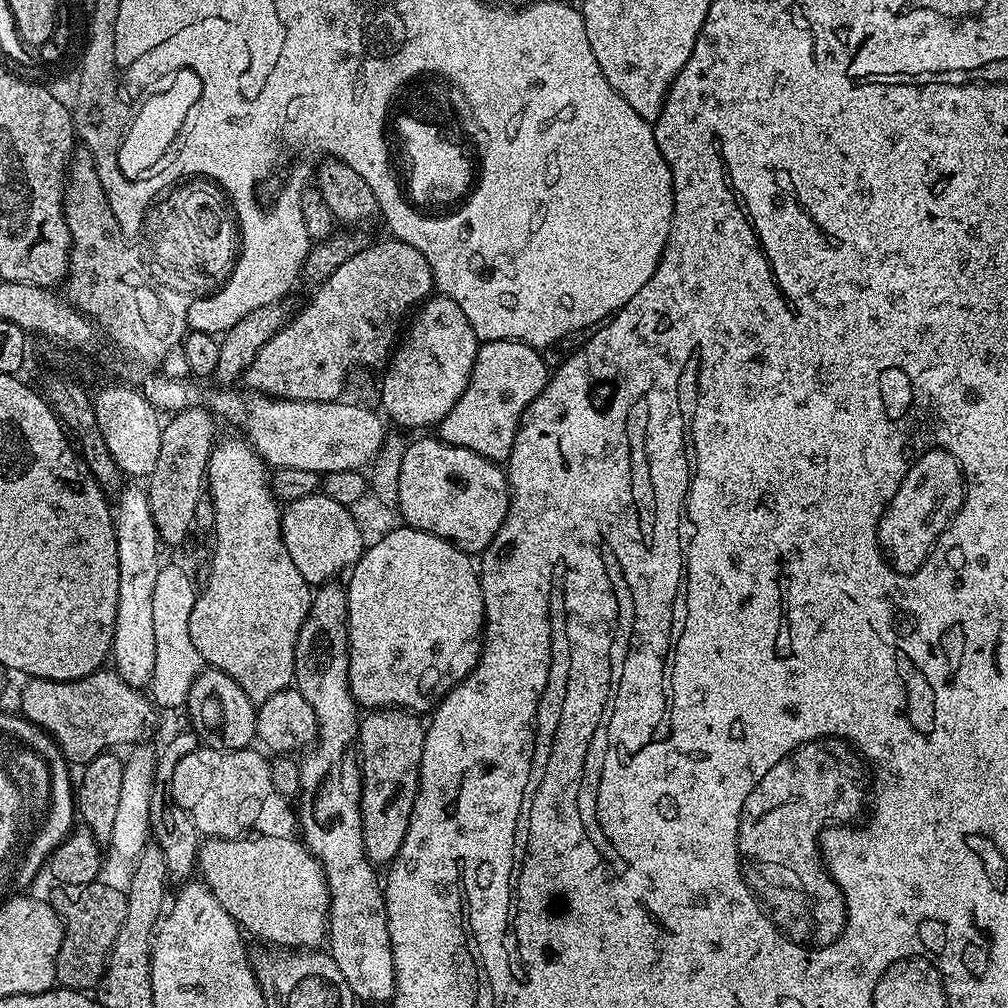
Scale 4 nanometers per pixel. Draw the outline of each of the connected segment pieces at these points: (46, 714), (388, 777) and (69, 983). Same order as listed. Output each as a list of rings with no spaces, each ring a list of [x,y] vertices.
[[[108,666],[97,668],[81,680],[29,679],[19,702],[22,716],[50,735],[72,766],[89,764],[102,752],[119,749],[119,744],[132,746],[143,741],[158,714],[141,689],[131,688],[119,672]]]
[[[378,708],[360,720],[360,816],[363,818],[364,849],[375,865],[391,863],[406,838],[410,814],[420,785],[425,721],[402,708]]]
[[[97,882],[72,884],[72,892],[76,892],[72,900],[60,900],[60,912],[68,912],[68,920],[72,920],[72,924],[64,927],[56,959],[56,978],[59,987],[87,993],[95,989],[104,977],[104,967],[108,965],[114,938],[118,938],[118,930],[122,930],[122,922],[126,922],[128,894]]]

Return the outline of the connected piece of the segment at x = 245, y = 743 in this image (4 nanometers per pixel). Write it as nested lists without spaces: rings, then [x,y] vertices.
[[[213,667],[200,673],[192,684],[186,703],[186,711],[188,710],[188,716],[192,719],[191,731],[207,747],[221,748],[227,752],[247,748],[257,739],[256,709],[257,705],[244,693],[242,686],[234,682],[234,678]]]

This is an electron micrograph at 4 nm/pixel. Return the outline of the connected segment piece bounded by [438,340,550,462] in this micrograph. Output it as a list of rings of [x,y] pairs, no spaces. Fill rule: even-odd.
[[[489,340],[481,343],[476,350],[476,361],[470,374],[470,382],[458,402],[442,418],[438,425],[439,439],[456,447],[472,450],[482,458],[493,462],[507,461],[510,450],[514,446],[516,432],[520,429],[520,420],[524,417],[525,410],[542,394],[548,384],[550,369],[543,362],[541,353],[528,344],[517,340]]]

